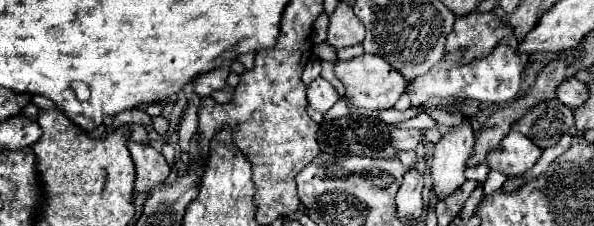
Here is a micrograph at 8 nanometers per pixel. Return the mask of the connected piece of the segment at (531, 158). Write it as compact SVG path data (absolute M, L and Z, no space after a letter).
M509 132L499 148L491 150L485 158L485 164L491 170L499 170L507 176L517 176L523 174L525 170L529 170L537 158L541 156L541 148L531 144L531 140L527 140L525 136L519 136L519 132Z

